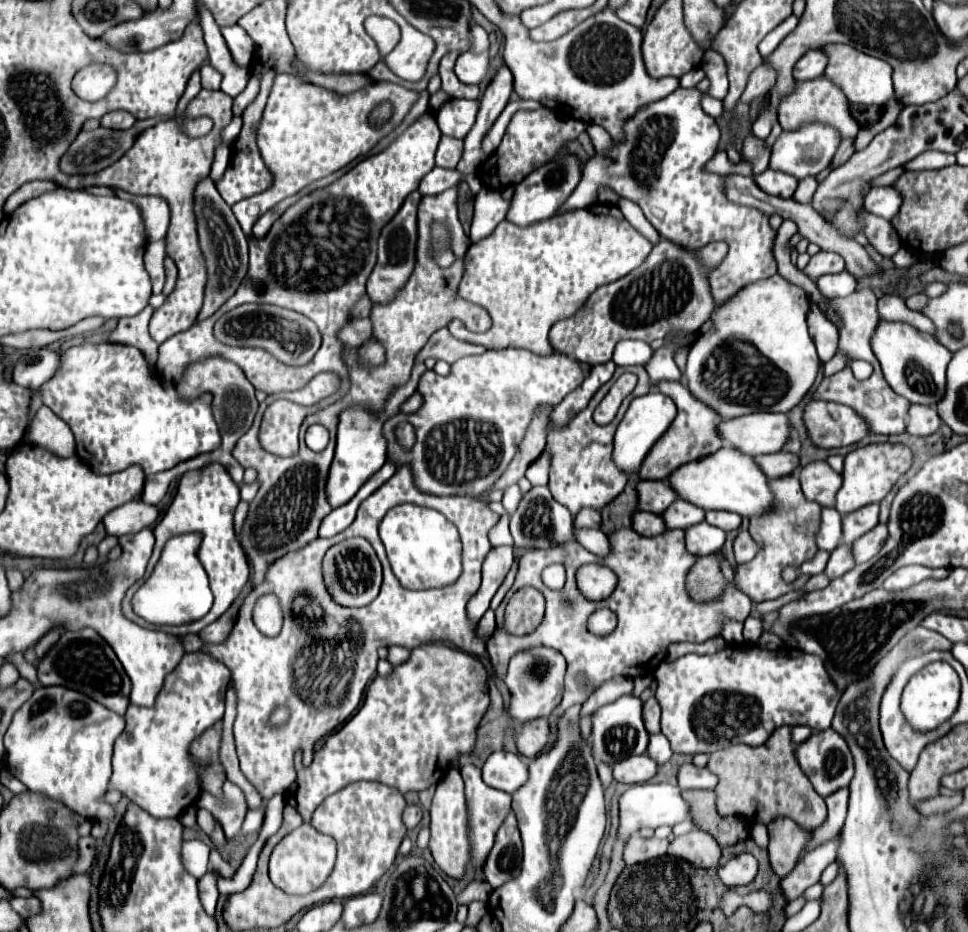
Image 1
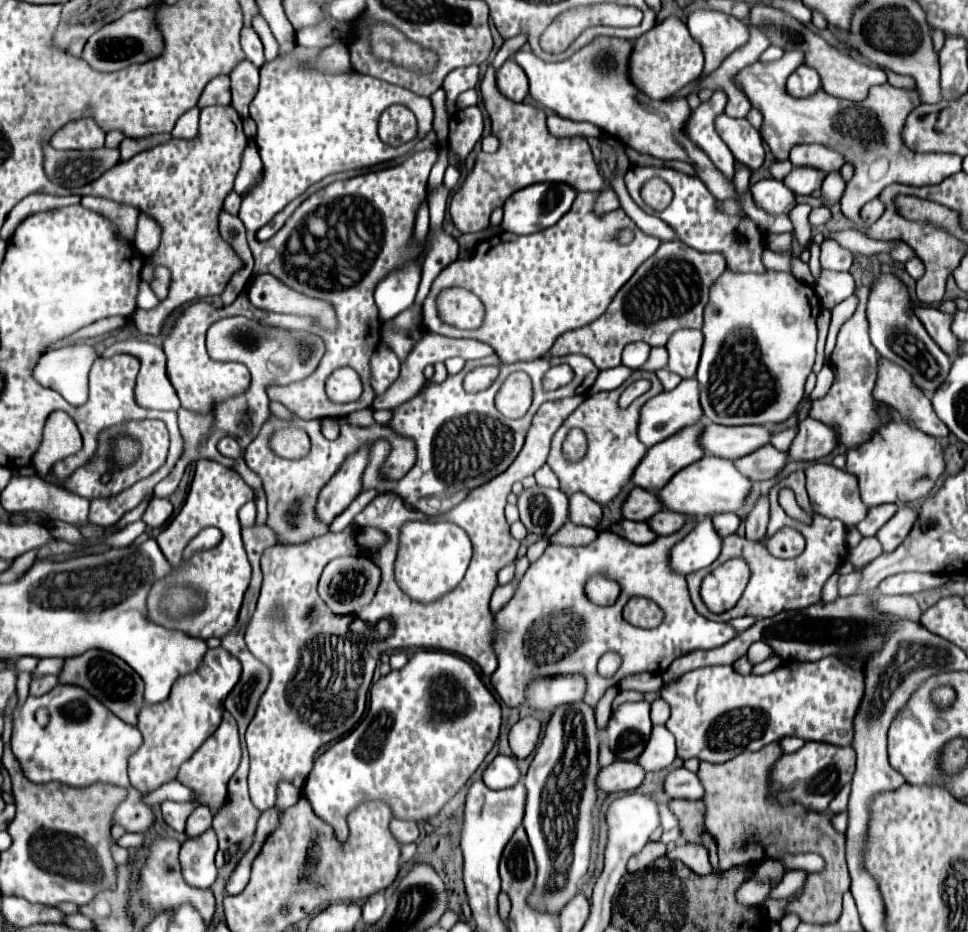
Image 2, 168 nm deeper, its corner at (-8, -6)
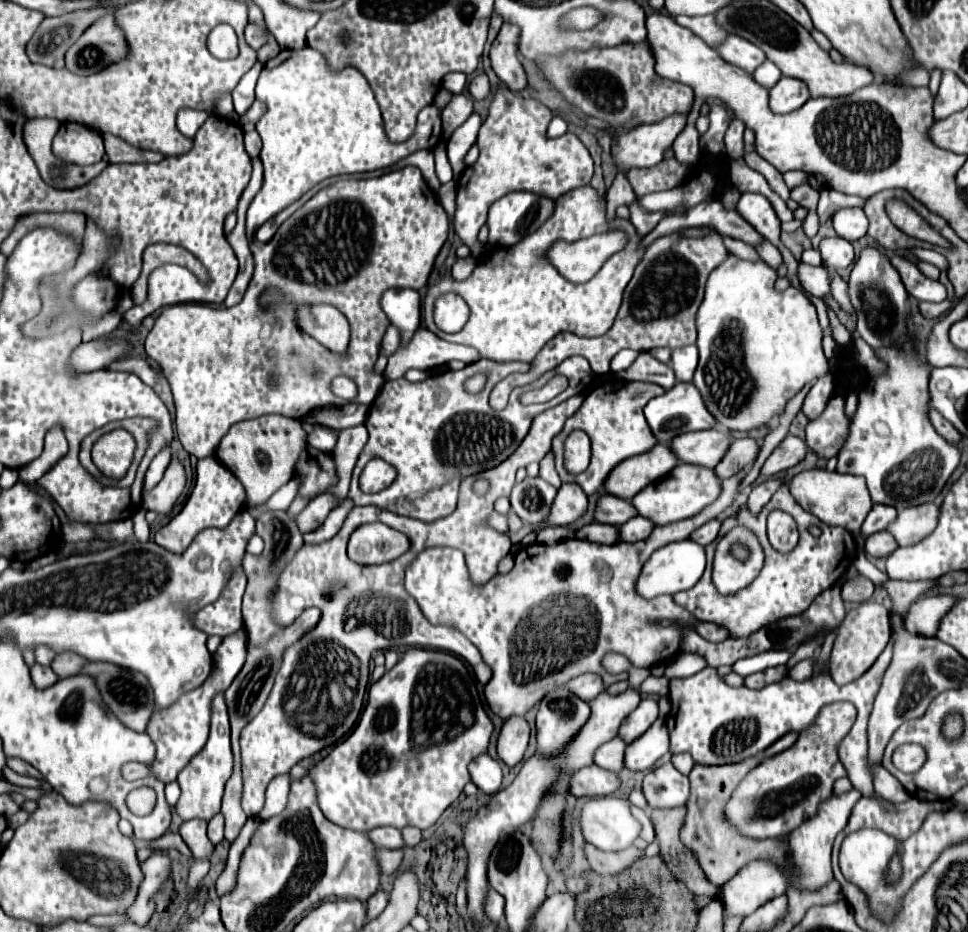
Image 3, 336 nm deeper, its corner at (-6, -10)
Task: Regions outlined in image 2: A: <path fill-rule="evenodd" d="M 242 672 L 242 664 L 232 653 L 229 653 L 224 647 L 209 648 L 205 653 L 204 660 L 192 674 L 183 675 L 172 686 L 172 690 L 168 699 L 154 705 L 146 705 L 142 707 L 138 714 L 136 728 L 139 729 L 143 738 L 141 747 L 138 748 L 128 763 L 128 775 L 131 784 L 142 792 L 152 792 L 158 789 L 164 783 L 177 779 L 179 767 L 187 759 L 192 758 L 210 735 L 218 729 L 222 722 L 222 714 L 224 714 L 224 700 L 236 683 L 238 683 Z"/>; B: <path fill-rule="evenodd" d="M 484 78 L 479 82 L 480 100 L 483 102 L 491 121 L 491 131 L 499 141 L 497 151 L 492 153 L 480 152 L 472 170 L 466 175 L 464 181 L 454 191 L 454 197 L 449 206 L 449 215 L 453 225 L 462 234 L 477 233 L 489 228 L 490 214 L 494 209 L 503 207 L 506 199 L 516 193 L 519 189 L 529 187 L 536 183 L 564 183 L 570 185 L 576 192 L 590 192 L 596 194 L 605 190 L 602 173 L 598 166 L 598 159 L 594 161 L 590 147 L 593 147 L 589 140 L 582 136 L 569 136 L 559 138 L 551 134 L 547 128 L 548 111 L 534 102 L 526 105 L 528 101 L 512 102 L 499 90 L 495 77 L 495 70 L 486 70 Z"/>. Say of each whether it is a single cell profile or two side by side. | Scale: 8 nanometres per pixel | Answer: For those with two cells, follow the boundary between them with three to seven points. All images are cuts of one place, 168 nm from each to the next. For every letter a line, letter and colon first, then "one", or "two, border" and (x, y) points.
A: one
B: one

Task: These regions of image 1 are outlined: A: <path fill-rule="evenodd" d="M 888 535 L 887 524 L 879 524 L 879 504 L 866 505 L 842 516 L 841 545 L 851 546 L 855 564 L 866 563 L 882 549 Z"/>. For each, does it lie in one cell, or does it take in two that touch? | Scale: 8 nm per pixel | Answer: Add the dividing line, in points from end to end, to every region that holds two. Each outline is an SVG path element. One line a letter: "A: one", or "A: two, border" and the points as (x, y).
A: two, border (879, 524), (864, 534), (850, 545)

